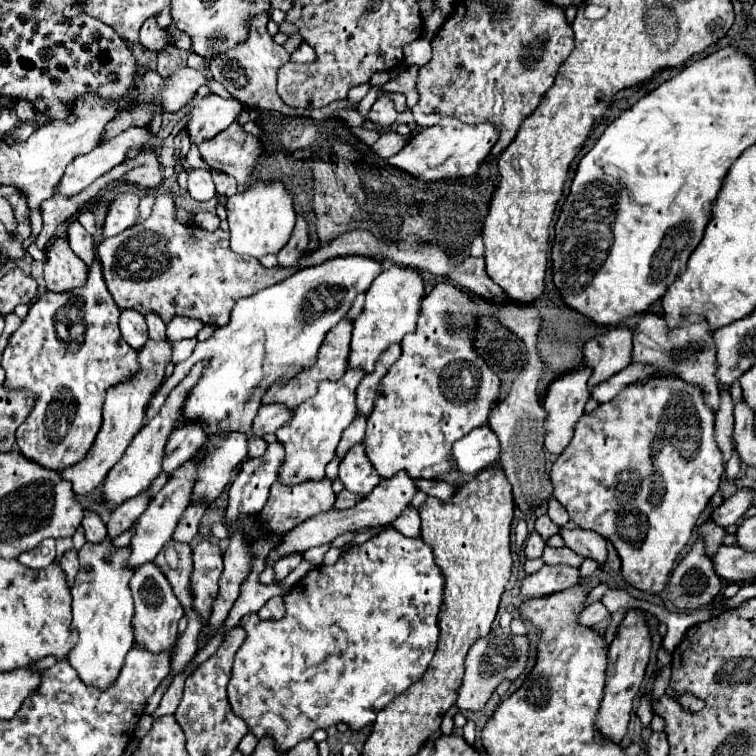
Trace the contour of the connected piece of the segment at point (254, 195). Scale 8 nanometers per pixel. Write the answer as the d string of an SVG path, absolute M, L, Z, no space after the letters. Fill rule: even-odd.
M256 178L246 190L236 192L226 200L226 212L228 212L228 224L230 224L230 248L236 254L246 254L260 258L268 252L278 252L290 238L294 224L296 224L296 212L292 204L292 196L280 180L262 180Z

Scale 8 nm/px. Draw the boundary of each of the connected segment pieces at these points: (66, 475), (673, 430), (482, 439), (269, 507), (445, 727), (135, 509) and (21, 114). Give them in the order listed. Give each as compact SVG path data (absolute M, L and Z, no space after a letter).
M150 338L144 344L144 348L138 350L138 358L140 358L138 374L134 374L126 382L120 382L120 384L108 388L106 402L104 402L104 420L102 420L100 432L96 436L96 442L92 444L92 448L88 450L84 460L80 460L74 466L68 466L66 470L62 470L62 478L72 482L76 494L88 494L90 490L94 490L106 478L110 468L122 458L122 454L124 454L126 446L130 444L130 440L134 438L134 434L142 428L144 406L146 406L150 394L154 392L154 388L162 382L166 366L172 362L172 342L168 338L164 338L160 342Z
M662 376L644 378L640 382L634 382L634 384L626 386L614 400L610 400L606 404L600 404L590 414L584 414L580 418L580 422L576 424L572 442L568 444L568 448L558 456L558 460L552 466L550 480L552 480L552 486L554 486L554 498L568 510L572 522L576 522L580 528L596 530L600 536L604 536L606 540L610 540L614 544L614 548L616 548L616 552L618 552L618 556L622 560L622 576L634 588L640 588L644 592L660 592L660 588L666 586L668 576L670 576L670 572L674 568L676 556L680 554L680 550L692 538L698 518L706 510L710 498L718 492L720 476L724 474L724 460L722 460L722 450L720 450L720 446L716 442L716 436L714 436L716 434L714 432L714 420L716 420L716 412L706 404L704 394L696 386L692 386L688 382L682 382L682 378L676 378L676 376L670 376L670 378L668 376L664 376L664 378Z
M480 426L452 446L456 466L464 474L478 474L500 460L500 440L490 426Z
M322 478L322 482L300 482L300 486L284 486L278 480L270 488L270 498L260 512L260 520L262 520L264 528L268 528L272 532L286 532L286 530L292 530L292 526L298 526L300 522L304 522L320 512L328 512L332 508L334 500L336 500L336 496L334 496L330 478Z
M454 705L444 715L441 726L440 726L440 730L441 730L442 734L448 735L448 734L453 733L453 731L452 731L454 729L453 717L458 711L459 711L459 709Z
M144 490L136 498L128 498L128 502L122 502L116 510L112 510L112 516L106 524L108 536L116 538L124 530L128 530L132 526L132 522L146 510L148 502L150 502L150 496L148 496L148 490Z
M21 100L18 103L16 103L16 112L18 119L28 122L28 124L34 130L38 130L38 128L41 128L44 124L36 120L36 117L34 116L34 109L35 108L33 104L29 101Z

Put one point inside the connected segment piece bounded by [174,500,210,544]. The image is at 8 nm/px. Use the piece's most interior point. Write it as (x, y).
(188, 526)

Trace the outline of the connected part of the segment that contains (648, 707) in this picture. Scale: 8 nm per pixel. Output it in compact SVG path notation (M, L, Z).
M642 696L640 705L636 713L644 726L647 726L648 723L651 722L653 716L652 712L653 711L651 702L647 699L646 696Z

